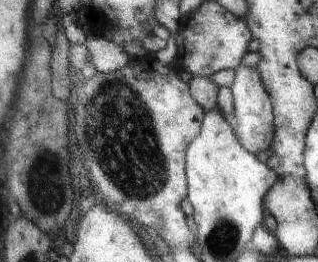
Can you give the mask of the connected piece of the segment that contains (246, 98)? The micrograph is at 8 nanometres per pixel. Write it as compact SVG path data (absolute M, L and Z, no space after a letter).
M241 65L237 69L237 77L232 88L237 107L234 124L241 144L249 152L269 151L274 145L277 116L276 108L271 98L272 95L269 93L267 85L265 85L261 71L257 67Z

